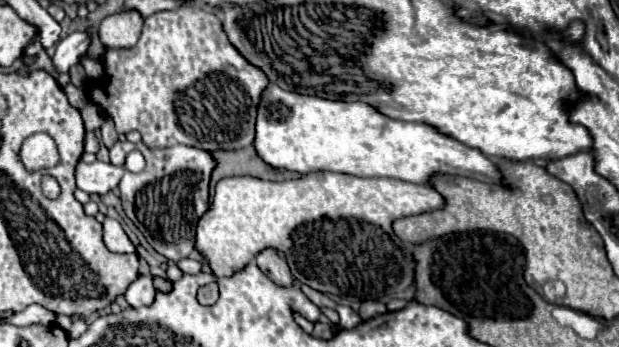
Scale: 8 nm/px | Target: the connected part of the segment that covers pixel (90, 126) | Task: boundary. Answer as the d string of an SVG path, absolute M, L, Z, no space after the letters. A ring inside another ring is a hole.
M86 106L86 108L82 108L80 112L82 112L82 118L84 118L84 126L87 132L95 131L96 128L102 126L104 116L102 116L100 108L96 108L96 106Z

